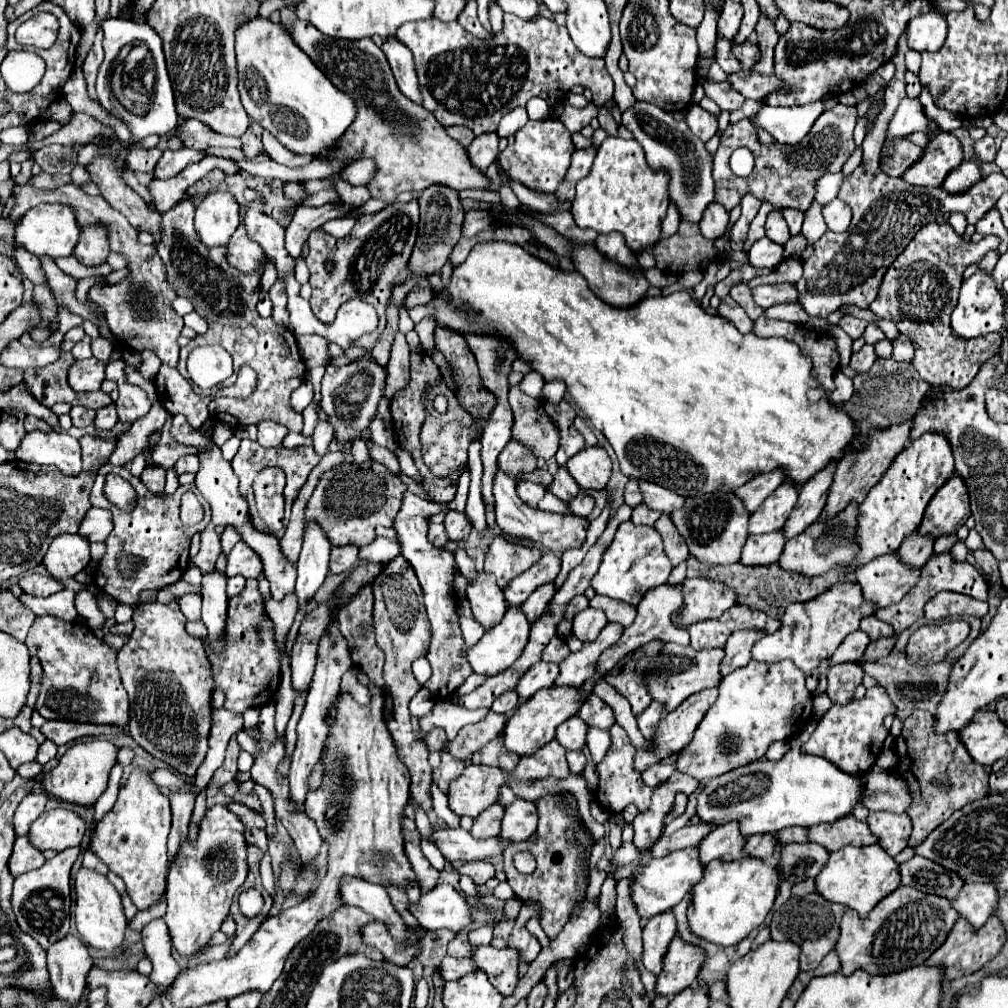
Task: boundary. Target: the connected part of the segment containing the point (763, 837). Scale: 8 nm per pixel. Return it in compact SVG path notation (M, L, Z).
M755 834L751 838L747 838L747 846L745 846L745 854L759 858L759 860L767 860L773 854L773 846L777 844L775 836L771 834Z

